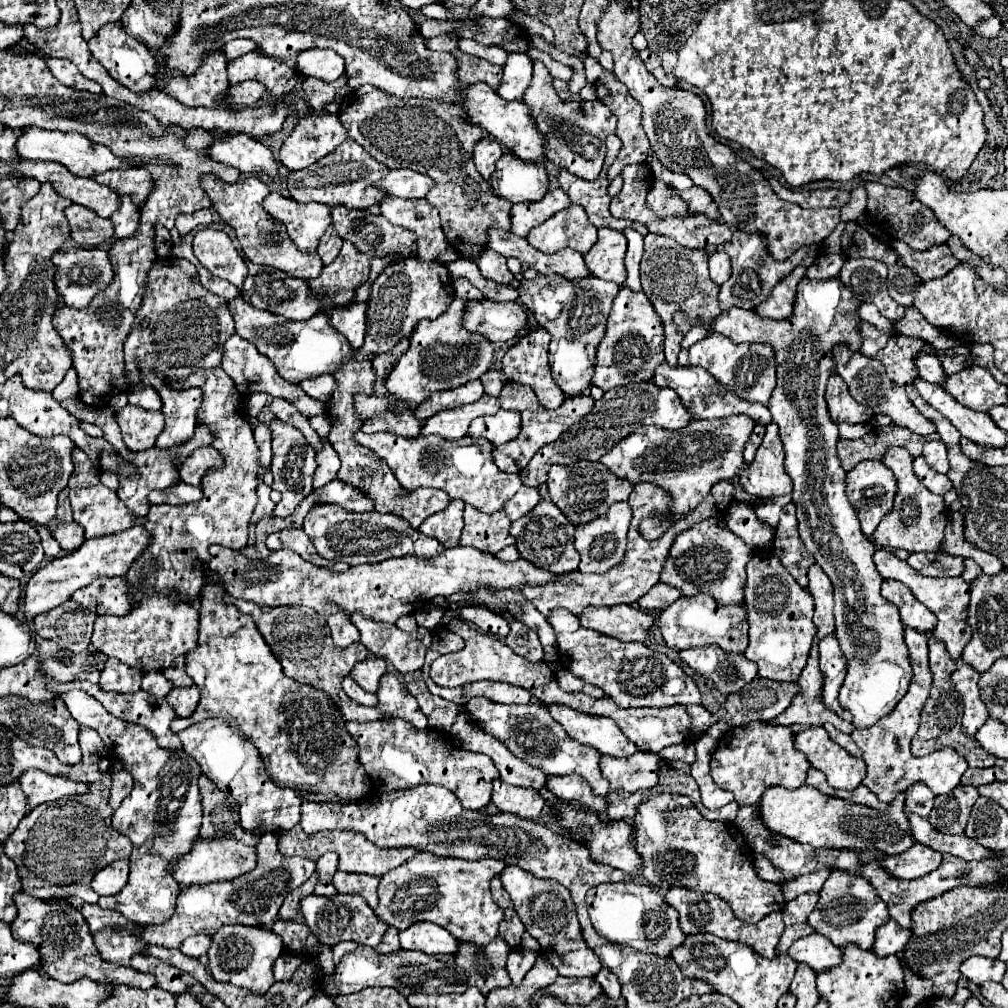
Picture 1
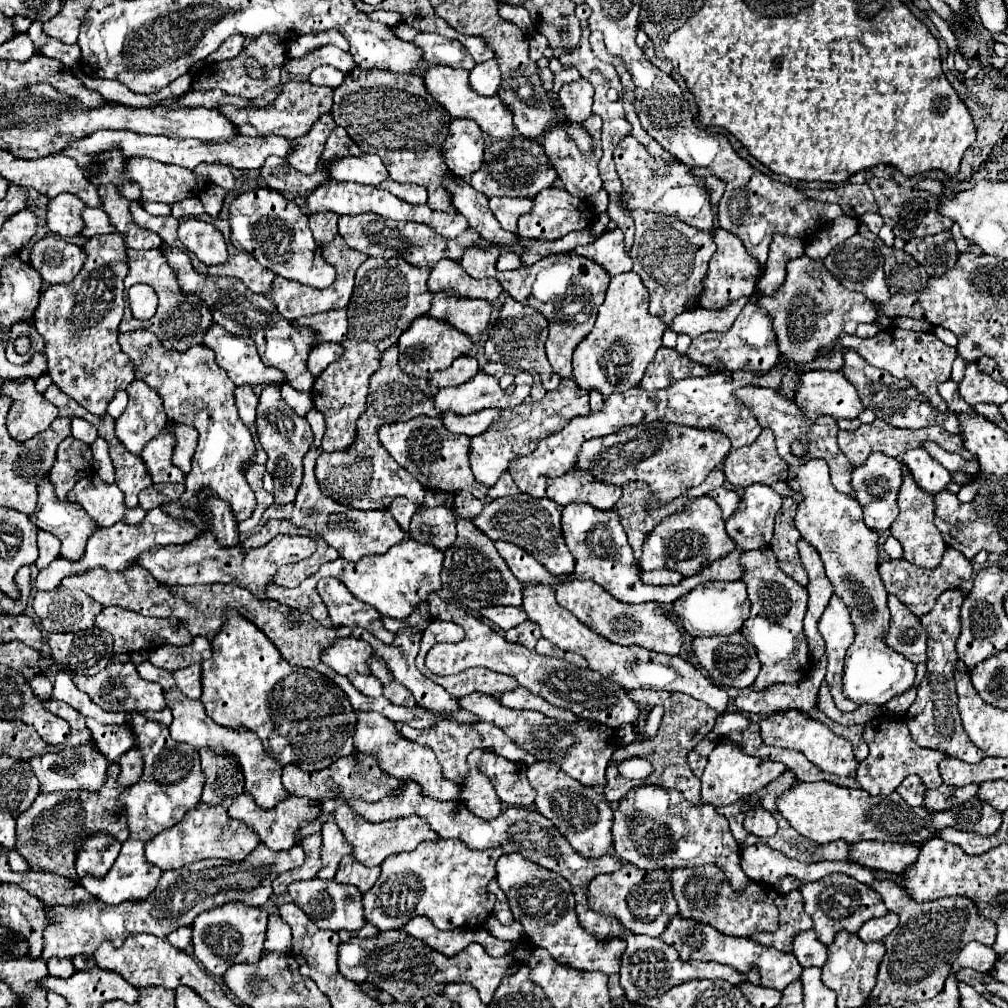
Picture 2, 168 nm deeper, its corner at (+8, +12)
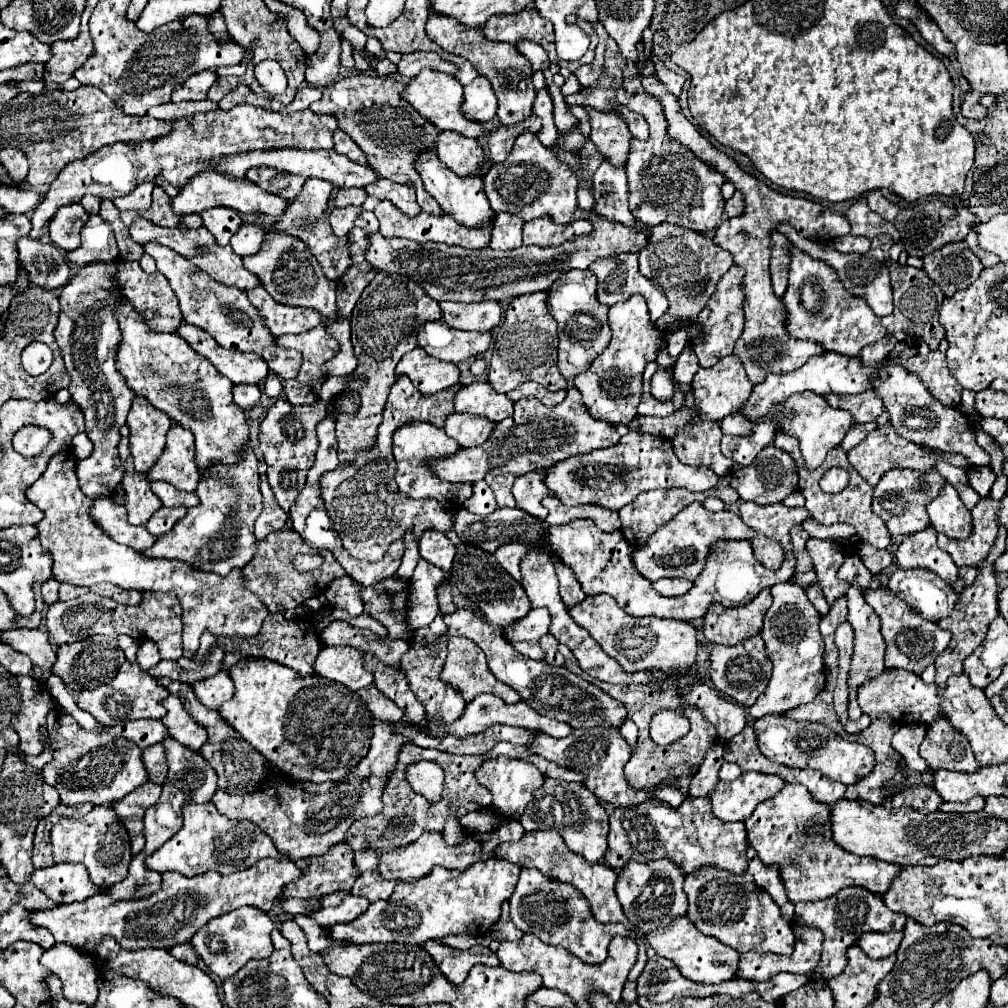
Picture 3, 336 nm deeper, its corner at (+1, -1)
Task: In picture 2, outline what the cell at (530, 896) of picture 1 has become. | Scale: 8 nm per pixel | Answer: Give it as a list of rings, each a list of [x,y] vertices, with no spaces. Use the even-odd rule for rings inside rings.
[[[515,852],[515,854],[503,854],[499,858],[499,862],[497,862],[497,882],[499,882],[501,890],[505,892],[505,896],[509,900],[513,918],[523,924],[525,934],[529,936],[529,940],[537,946],[547,948],[557,962],[567,964],[567,966],[577,968],[577,970],[599,970],[599,972],[605,972],[605,974],[619,972],[621,956],[623,956],[627,944],[621,938],[609,938],[607,942],[599,940],[599,938],[595,938],[595,934],[581,928],[581,924],[577,920],[577,912],[575,912],[573,888],[561,874],[551,872],[551,870],[547,870],[547,868],[535,864],[535,862],[529,862],[521,854]]]

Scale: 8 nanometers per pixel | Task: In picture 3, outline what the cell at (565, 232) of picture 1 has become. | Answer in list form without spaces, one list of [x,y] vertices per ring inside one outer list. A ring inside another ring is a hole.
[[[538,217],[524,223],[524,245],[558,247],[570,239],[590,235],[594,231],[590,219],[574,219],[566,225],[554,223],[550,217]]]

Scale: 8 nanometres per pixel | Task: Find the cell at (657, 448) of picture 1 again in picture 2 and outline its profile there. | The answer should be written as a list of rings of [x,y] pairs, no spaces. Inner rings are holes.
[[[651,422],[647,426],[623,428],[615,434],[583,442],[573,468],[587,470],[599,482],[615,486],[643,480],[651,486],[653,504],[665,504],[683,494],[687,488],[699,486],[707,474],[725,460],[729,450],[731,442],[721,432]]]

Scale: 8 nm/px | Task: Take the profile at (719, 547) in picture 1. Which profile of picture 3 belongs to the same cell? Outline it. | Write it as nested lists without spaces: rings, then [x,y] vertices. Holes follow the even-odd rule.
[[[690,503],[690,507],[686,507],[686,511],[680,511],[670,523],[666,523],[666,527],[662,527],[662,531],[656,531],[650,537],[650,543],[646,543],[646,547],[640,547],[634,551],[634,565],[650,581],[658,581],[662,577],[696,581],[706,567],[706,561],[714,543],[722,539],[730,541],[730,539],[746,538],[752,541],[754,555],[762,565],[768,569],[780,568],[782,547],[778,547],[778,543],[764,537],[761,533],[750,531],[742,523],[742,519],[732,511],[712,513],[704,509],[700,503]]]

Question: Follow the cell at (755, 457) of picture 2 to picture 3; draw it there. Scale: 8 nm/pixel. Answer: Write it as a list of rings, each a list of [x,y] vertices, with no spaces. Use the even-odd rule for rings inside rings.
[[[770,445],[758,453],[752,465],[746,465],[730,473],[730,487],[738,491],[742,501],[754,501],[758,505],[778,503],[798,489],[798,475],[796,475],[794,461],[790,461],[790,455],[786,455],[782,449]]]

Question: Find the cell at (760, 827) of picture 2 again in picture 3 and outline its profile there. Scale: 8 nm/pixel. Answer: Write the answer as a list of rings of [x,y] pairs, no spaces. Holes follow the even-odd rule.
[[[786,783],[778,795],[760,803],[754,809],[754,813],[750,815],[750,819],[744,821],[744,825],[748,831],[748,839],[750,839],[752,847],[756,849],[758,857],[764,861],[764,865],[776,863],[780,867],[780,875],[784,879],[784,887],[786,887],[788,899],[792,903],[828,899],[834,893],[838,893],[840,889],[856,887],[856,885],[872,891],[872,893],[886,893],[890,889],[892,881],[902,871],[900,865],[878,861],[874,857],[856,857],[848,851],[842,851],[842,847],[838,847],[836,843],[832,843],[830,841],[830,807],[814,801],[812,795],[806,793],[806,787],[802,787],[802,785],[788,785]]]

